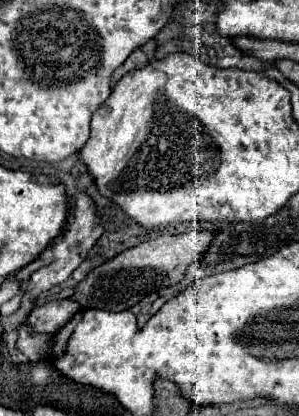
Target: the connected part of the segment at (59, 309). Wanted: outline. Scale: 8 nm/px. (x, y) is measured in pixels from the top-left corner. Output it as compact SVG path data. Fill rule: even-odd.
M71 298L51 301L43 306L35 306L29 314L29 320L35 324L35 328L47 328L47 332L57 332L77 310L79 304Z

